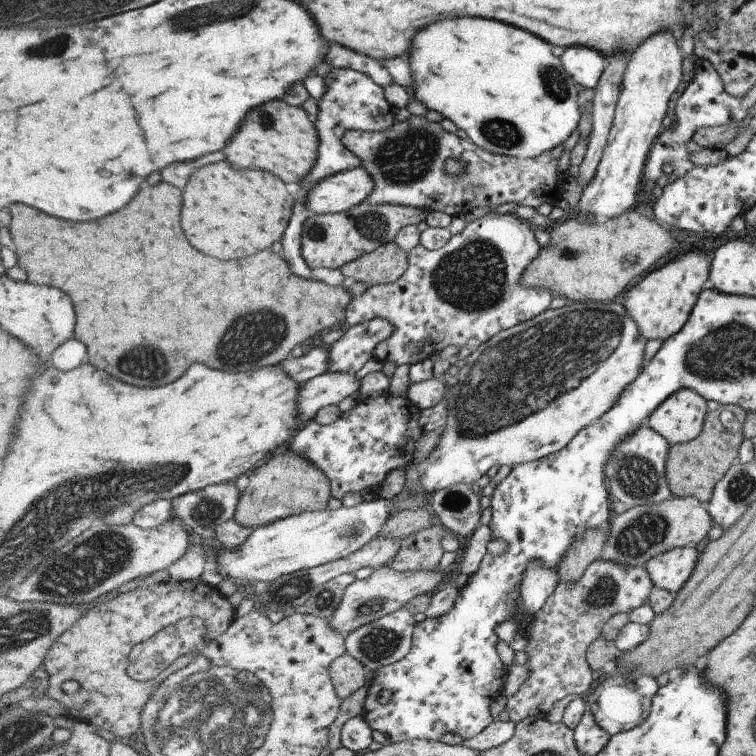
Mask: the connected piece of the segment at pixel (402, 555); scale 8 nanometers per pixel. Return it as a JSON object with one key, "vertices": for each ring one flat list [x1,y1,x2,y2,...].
{"vertices":[[435,523,429,529,405,537,396,558,389,565,398,571,436,568,445,554,443,540,449,533,445,526]]}

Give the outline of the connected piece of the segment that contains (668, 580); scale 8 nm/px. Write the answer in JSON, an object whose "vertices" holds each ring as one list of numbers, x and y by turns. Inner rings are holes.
{"vertices":[[681,547,655,556,645,566,655,586,677,593,692,578,699,562,697,548]]}

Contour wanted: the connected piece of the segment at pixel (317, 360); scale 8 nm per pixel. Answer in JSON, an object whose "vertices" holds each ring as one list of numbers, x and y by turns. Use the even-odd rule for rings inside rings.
{"vertices":[[322,342,317,343,309,349,309,352,305,351,302,357,290,357,289,360,284,360,281,366,293,380,303,384,327,372,329,348,330,345,324,345]]}

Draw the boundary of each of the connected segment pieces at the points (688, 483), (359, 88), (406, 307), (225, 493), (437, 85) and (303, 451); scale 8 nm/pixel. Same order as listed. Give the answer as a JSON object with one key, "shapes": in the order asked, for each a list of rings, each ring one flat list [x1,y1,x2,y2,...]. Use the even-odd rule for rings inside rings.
{"shapes":[[[721,405,714,411,708,412,708,418,704,422,704,431,691,442,675,444,670,447,667,463,667,480,675,497,695,497,701,502,708,504,713,498,716,490,715,484,719,483,729,470,733,458,737,456,737,446,741,444,741,422,743,422,743,412,739,407,733,405]],[[333,67,324,75,324,79,325,94,319,98,318,112,313,118,317,132,320,132,320,155,313,172,298,184,299,194,296,207,293,209,292,219,283,238,285,260,289,260,289,264,293,262,299,264,295,266,294,274,305,279,313,278,313,272,309,270,301,253,304,231,308,220,313,216,312,209,309,208,309,196,313,194,313,188,317,188,317,184,321,184,321,180,327,180,329,176,340,175,343,171,362,166,361,158,344,143,343,138,349,131,389,132,389,128,393,128,396,123,396,109,387,102,384,86,377,84,371,76,355,69],[295,250,299,250,299,254,295,254]],[[513,213,490,214,473,220,441,250,430,251,420,244,409,253,409,270,397,282,371,285,362,295,355,296,348,306,347,323,352,327,387,318,393,324,393,336,378,344,372,357,381,363,412,365,433,358,447,346,465,347,472,353,505,329,515,328,551,308,555,298,552,289,524,285,525,272,540,258,542,248,534,229,533,224]],[[235,482,221,483,218,485,208,486,206,489,190,492,185,496,180,496,173,501,173,515,184,522,185,526,199,534,204,539,204,544,207,548,216,549,216,530,224,522,234,518,237,512,239,502,241,502,243,491,239,492,239,488]],[[455,18,431,24,417,40,415,48,405,54,417,100,430,111,443,114,485,150,519,158,535,158,549,152,577,130,581,122,579,88,575,79,563,68,561,58,553,54,553,44,529,34,521,28,481,18]],[[385,392,381,396,361,396,357,399,357,404,340,414,335,422,329,425,317,424,312,421,305,427,302,427,292,438,291,442,286,445,284,450,295,452,297,456,305,456,311,460,325,476,329,477,329,484,332,484,333,497,341,499,348,492,359,492,367,489,369,492,381,488,385,476,391,470,407,470,413,465,413,454,415,454,415,444,421,438,423,429,419,424,419,415,421,409,417,407,409,398,405,396,395,396,391,392]]]}

